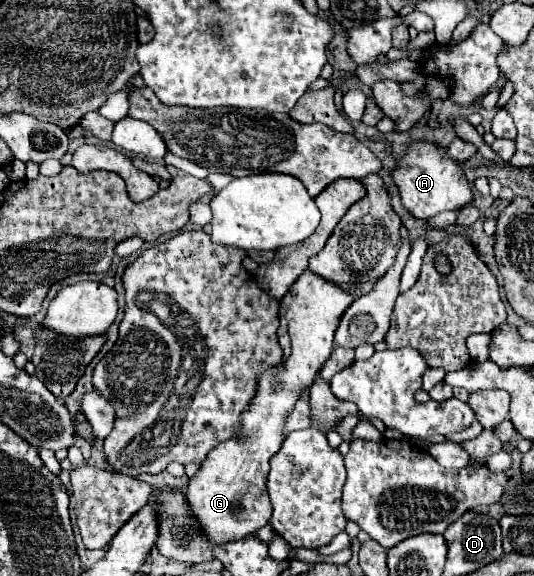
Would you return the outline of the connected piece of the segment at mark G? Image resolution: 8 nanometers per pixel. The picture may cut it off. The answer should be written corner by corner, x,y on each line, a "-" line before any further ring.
306,270
280,300
280,308
288,320
292,354
280,366
258,376
256,394
250,400
250,406
240,414
240,436
220,442
216,450
210,450
210,456
206,456
186,488
188,506
200,520
204,534
210,536
210,542
220,544
240,540
268,524
272,504
266,494
266,478
270,472
270,458
280,450
286,438
286,416
294,410
300,394
314,384
322,364
330,358
334,350
334,332
342,314
354,300
354,294
348,294
338,284
328,282
310,270

